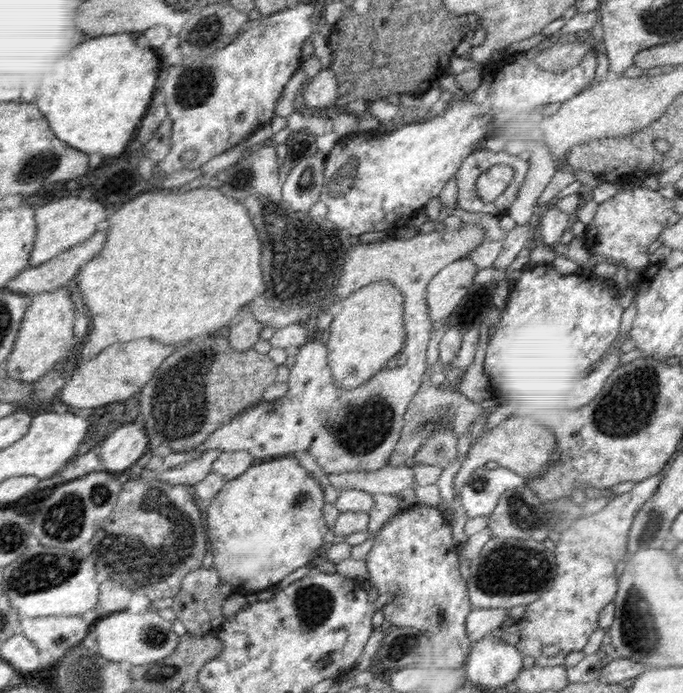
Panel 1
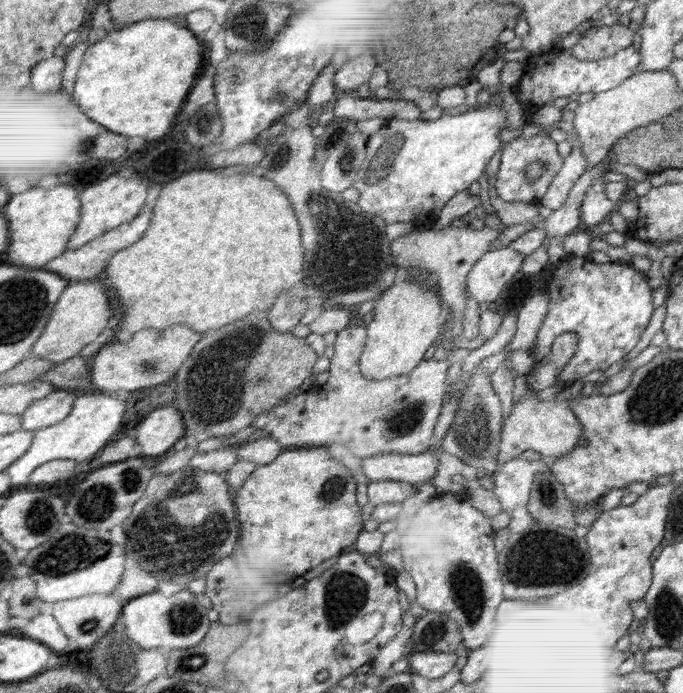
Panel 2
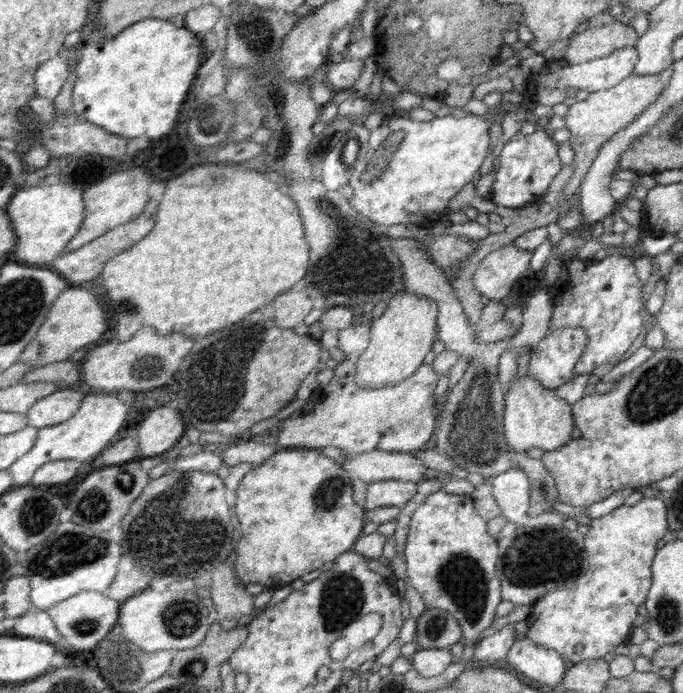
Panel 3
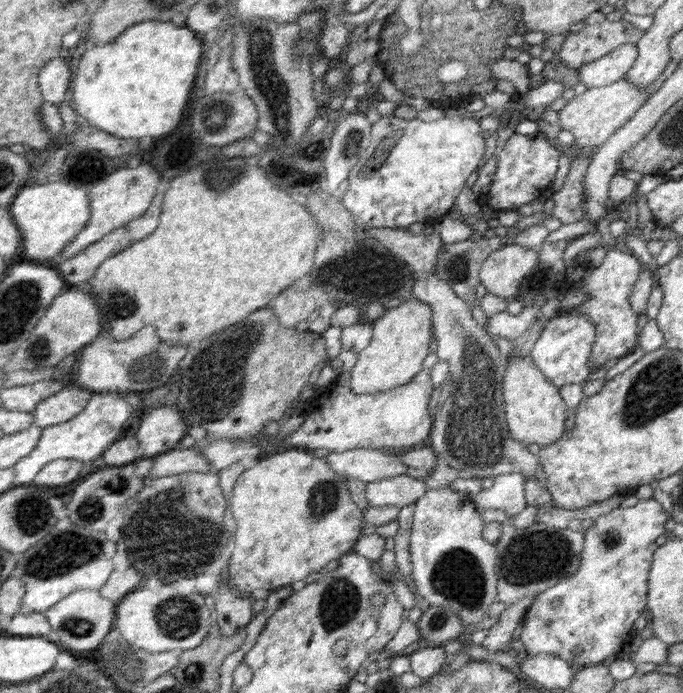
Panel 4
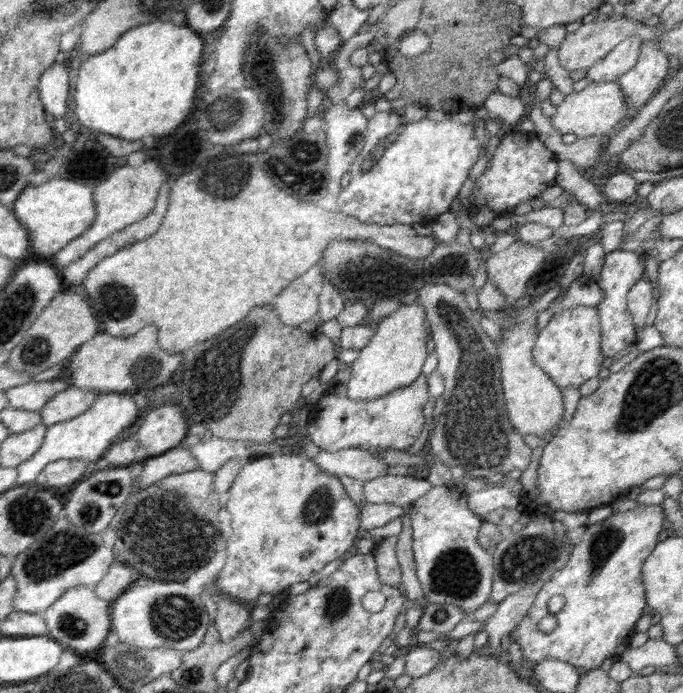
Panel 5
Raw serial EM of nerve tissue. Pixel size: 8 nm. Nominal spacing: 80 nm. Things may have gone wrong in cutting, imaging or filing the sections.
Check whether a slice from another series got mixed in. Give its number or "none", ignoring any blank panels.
none

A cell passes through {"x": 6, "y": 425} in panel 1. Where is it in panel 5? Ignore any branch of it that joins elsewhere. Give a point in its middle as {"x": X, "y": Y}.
{"x": 73, "y": 402}

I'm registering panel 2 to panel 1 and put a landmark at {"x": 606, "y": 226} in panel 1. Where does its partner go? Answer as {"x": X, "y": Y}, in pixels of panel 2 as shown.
{"x": 644, "y": 217}

